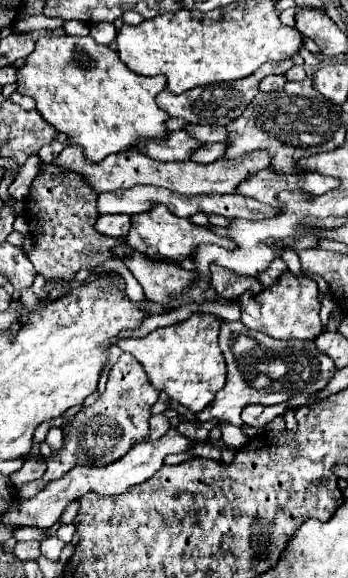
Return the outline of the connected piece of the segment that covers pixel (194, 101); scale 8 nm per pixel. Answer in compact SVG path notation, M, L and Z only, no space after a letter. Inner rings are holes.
M292 59L288 61L276 61L276 63L268 63L262 65L256 73L240 79L240 81L230 81L230 83L216 83L216 85L206 85L206 87L196 87L188 93L182 95L174 95L168 93L166 89L156 97L156 103L160 105L160 109L164 109L166 113L170 113L170 117L180 117L188 123L200 123L200 125L228 125L230 121L234 121L244 109L246 105L252 101L252 97L258 93L258 83L262 81L262 77L266 75L284 75L290 67L292 67Z

